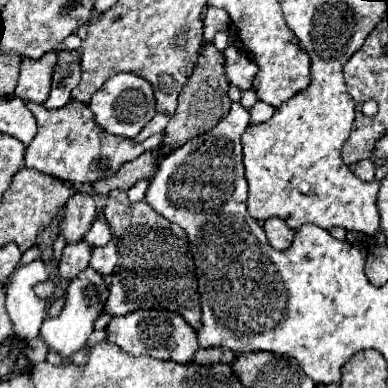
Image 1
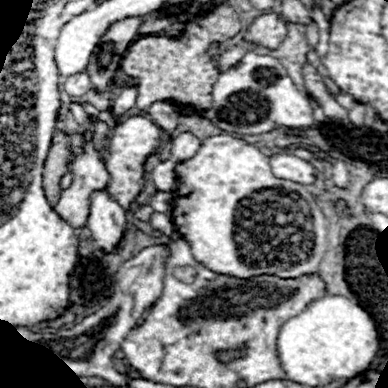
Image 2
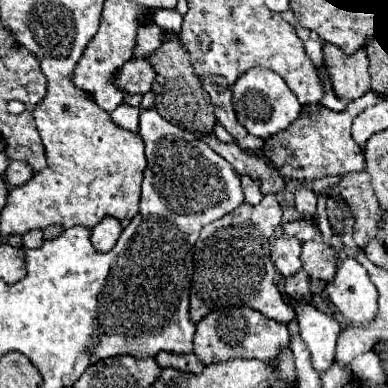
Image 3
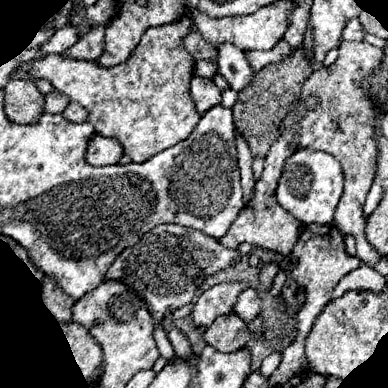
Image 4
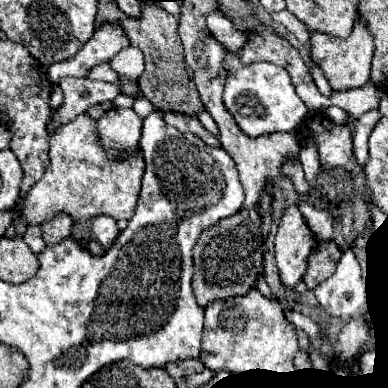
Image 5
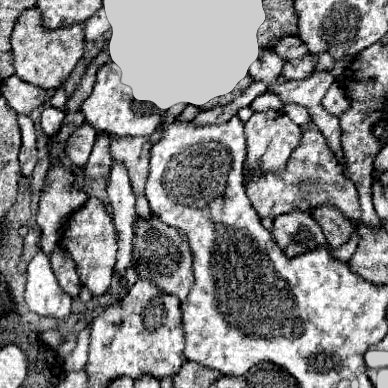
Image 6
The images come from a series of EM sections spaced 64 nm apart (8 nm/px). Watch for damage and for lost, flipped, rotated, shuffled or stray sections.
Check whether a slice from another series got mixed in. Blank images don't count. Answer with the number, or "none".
2

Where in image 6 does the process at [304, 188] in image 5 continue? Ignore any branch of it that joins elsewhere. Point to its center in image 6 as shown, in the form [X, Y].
[99, 162]

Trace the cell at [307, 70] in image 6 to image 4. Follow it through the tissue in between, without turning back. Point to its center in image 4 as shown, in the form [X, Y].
[233, 66]

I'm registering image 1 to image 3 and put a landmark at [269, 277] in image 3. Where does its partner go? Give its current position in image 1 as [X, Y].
[118, 277]

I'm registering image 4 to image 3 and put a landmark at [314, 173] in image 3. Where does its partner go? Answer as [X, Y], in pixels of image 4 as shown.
[289, 271]

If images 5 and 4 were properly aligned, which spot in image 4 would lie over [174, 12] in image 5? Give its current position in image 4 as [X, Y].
[318, 60]

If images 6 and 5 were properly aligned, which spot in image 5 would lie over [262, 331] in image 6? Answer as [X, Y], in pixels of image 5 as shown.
[125, 331]

